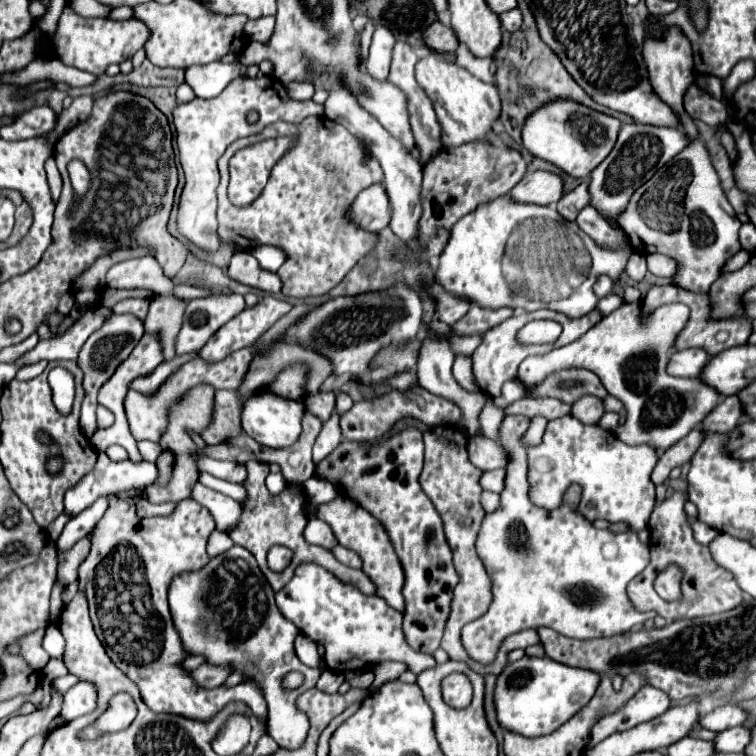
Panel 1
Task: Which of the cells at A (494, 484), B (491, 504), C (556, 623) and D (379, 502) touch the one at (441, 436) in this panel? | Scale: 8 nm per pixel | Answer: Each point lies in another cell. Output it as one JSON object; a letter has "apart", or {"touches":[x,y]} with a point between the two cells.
{"A":{"touches":[480,481]},"B":{"touches":[481,503]},"C":{"touches":[487,608]},"D":{"touches":[436,512]}}

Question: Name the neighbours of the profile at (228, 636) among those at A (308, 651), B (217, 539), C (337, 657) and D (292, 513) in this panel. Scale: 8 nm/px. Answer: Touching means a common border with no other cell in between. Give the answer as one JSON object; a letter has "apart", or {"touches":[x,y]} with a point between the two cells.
{"A":{"touches":[300,659]},"B":{"touches":[222,552]},"C":{"touches":[285,615]},"D":{"touches":[257,565]}}

